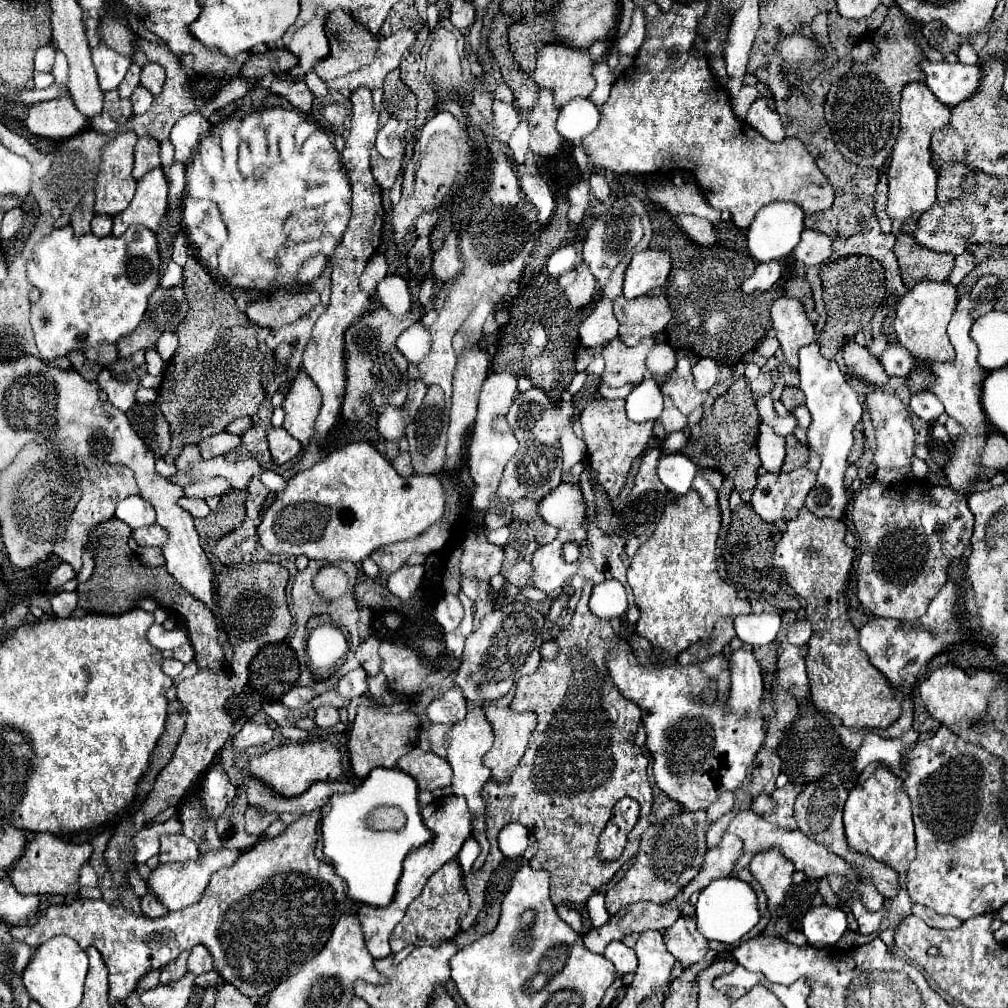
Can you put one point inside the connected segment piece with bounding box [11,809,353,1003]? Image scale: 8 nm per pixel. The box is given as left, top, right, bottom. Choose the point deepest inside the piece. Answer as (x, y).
(262, 918)

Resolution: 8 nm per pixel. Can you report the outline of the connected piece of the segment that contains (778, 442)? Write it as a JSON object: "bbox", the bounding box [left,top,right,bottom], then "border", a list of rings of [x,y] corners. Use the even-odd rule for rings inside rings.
{"bbox":[757,423,785,473],"border":[[[761,423],[757,445],[759,445],[759,457],[763,461],[763,469],[771,473],[781,471],[785,459],[785,439],[777,435],[769,423]]]}

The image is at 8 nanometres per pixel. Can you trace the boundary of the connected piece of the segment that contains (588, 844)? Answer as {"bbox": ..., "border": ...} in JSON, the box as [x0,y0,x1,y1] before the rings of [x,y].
{"bbox":[461,579,653,929],"border":[[[589,579],[583,587],[583,595],[577,603],[577,609],[575,609],[575,615],[573,615],[569,627],[565,627],[557,635],[557,643],[559,643],[557,657],[553,661],[541,661],[541,665],[537,667],[537,671],[533,675],[521,677],[515,685],[515,697],[509,707],[513,711],[537,713],[539,723],[531,735],[529,747],[527,747],[521,763],[513,771],[513,777],[507,783],[487,781],[483,787],[483,799],[487,801],[485,833],[491,843],[491,851],[489,851],[487,861],[481,869],[465,873],[465,877],[463,877],[465,891],[471,899],[471,907],[469,907],[467,915],[461,919],[461,929],[469,929],[485,905],[485,887],[489,883],[489,877],[504,859],[504,855],[497,847],[497,835],[507,823],[517,821],[517,823],[525,825],[529,829],[529,833],[535,835],[535,839],[539,841],[539,851],[531,859],[531,867],[547,869],[551,873],[551,901],[555,903],[555,906],[566,904],[570,907],[585,903],[589,899],[589,895],[599,891],[623,865],[619,861],[613,861],[613,863],[601,861],[597,855],[597,841],[611,817],[613,805],[623,797],[631,797],[641,805],[639,821],[631,831],[629,859],[639,849],[641,833],[651,825],[649,815],[651,815],[653,801],[649,799],[651,785],[649,785],[649,777],[647,777],[647,759],[641,753],[641,749],[633,743],[637,727],[641,723],[641,709],[633,701],[625,699],[619,693],[619,689],[615,689],[615,685],[607,673],[605,657],[611,651],[611,643],[619,637],[613,631],[609,619],[599,619],[589,611],[587,601],[589,601],[591,589],[593,589],[593,581]]]}

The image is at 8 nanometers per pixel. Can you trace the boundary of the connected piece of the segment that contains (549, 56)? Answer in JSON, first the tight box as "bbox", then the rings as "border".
{"bbox":[533,43,595,109],"border":[[[549,43],[539,51],[537,57],[537,67],[533,73],[533,81],[541,87],[541,89],[551,89],[553,97],[555,97],[555,107],[561,109],[563,105],[567,105],[571,99],[577,97],[587,97],[593,89],[595,89],[595,79],[591,75],[593,69],[593,61],[589,57],[587,51],[583,49],[573,49],[567,45],[557,45],[557,43]]]}

